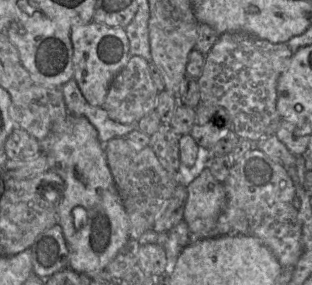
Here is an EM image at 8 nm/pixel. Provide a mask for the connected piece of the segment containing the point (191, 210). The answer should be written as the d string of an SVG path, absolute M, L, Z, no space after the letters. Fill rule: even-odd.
M208 167L187 186L187 192L183 219L189 227L191 243L209 238L224 208L226 193L223 183L213 177Z

